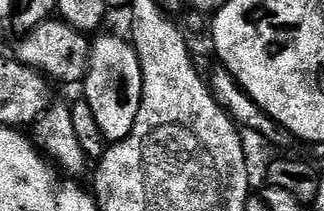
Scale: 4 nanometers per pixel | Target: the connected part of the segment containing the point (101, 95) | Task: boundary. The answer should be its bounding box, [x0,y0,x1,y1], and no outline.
[84,34,141,142]

